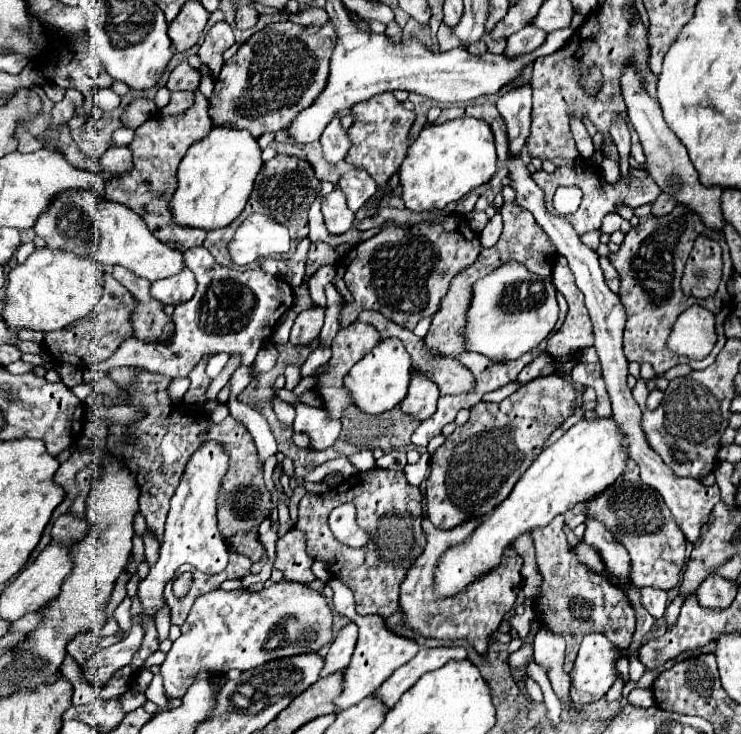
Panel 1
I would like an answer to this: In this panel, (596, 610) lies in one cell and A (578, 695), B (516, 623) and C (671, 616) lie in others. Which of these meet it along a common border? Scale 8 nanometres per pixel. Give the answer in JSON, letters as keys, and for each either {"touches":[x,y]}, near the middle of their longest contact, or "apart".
{"A":{"touches":[591,633]},"B":{"touches":[533,609]},"C":"apart"}

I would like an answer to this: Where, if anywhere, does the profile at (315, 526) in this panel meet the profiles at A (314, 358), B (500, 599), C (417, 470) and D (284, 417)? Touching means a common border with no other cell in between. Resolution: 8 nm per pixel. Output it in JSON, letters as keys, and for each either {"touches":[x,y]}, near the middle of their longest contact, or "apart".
{"A":"apart","B":{"touches":[413,563]},"C":{"touches":[408,480]},"D":"apart"}

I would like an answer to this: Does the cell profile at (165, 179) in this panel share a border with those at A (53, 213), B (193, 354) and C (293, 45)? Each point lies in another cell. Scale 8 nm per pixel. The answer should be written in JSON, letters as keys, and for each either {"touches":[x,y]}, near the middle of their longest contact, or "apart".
{"A":{"touches":[137,214]},"B":{"touches":[193,247]},"C":{"touches":[209,113]}}

